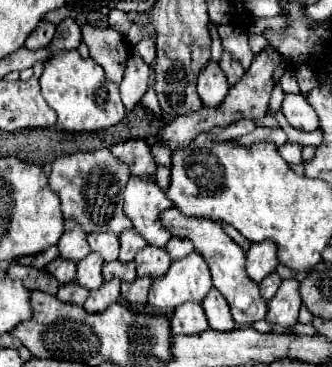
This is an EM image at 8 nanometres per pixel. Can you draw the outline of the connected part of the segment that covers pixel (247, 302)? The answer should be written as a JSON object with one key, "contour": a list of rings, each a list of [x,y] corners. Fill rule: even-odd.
{"contour":[[[170,208],[160,212],[160,222],[164,224],[164,228],[176,236],[176,238],[188,238],[192,240],[196,252],[206,260],[206,264],[210,266],[212,272],[212,282],[214,286],[224,294],[224,298],[230,304],[232,316],[236,320],[238,326],[242,324],[254,324],[256,320],[262,320],[266,314],[266,302],[260,298],[258,292],[258,284],[254,284],[250,278],[246,278],[244,274],[244,252],[242,248],[220,228],[218,222],[212,222],[208,218],[188,218],[184,214],[180,214],[180,210]]]}

